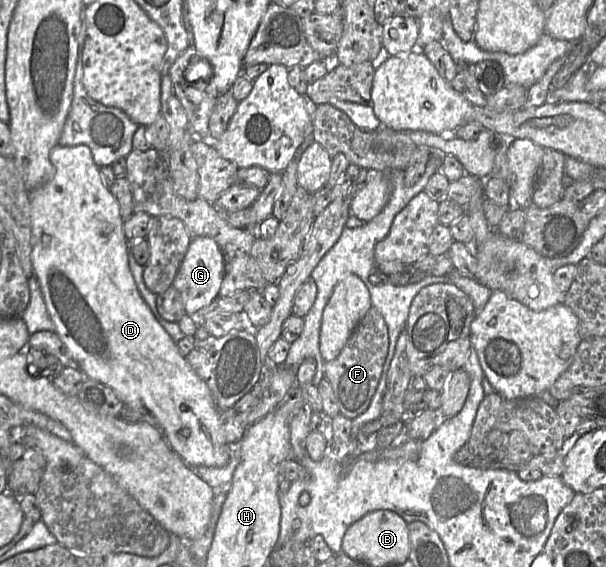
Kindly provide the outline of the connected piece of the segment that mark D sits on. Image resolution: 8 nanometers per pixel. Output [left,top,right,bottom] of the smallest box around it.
[28,145,230,467]

